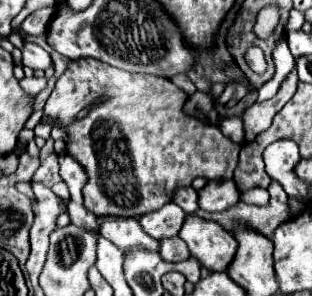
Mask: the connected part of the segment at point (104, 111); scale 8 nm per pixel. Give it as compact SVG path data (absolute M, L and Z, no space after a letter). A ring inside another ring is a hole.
M90 57L76 59L68 65L66 73L56 81L56 87L44 105L44 115L58 119L58 123L64 127L66 153L74 157L88 175L88 183L84 185L84 205L88 211L96 213L98 217L142 217L144 213L156 211L170 203L174 189L190 186L194 177L232 179L242 145L224 137L218 127L186 115L182 109L186 99L188 95L166 77L128 73ZM100 95L108 95L110 99L90 111L86 117L76 119L86 103L94 101Z

